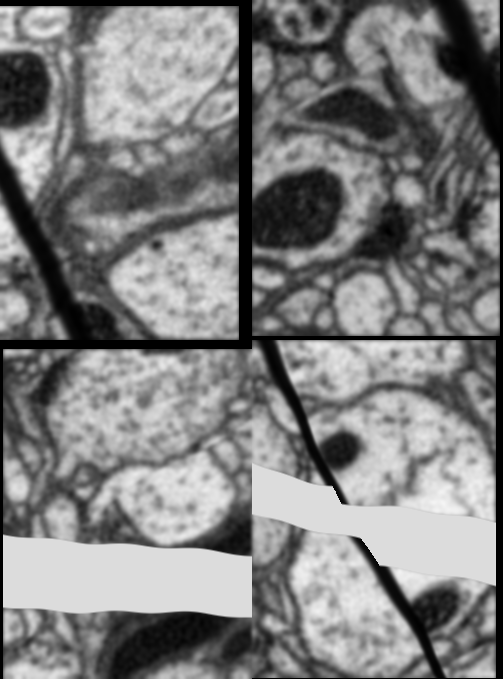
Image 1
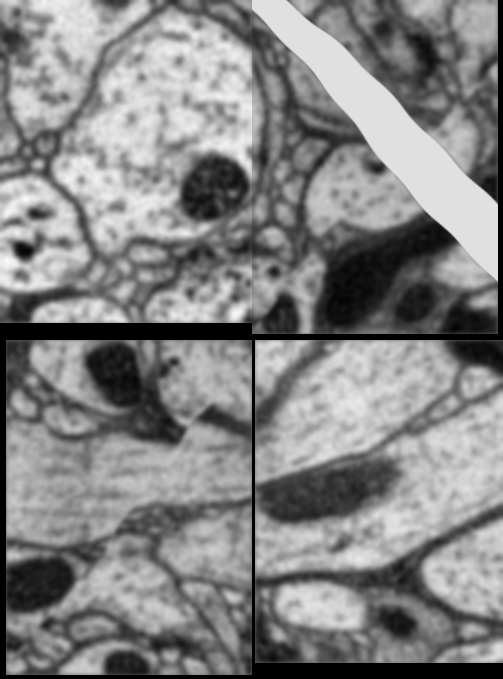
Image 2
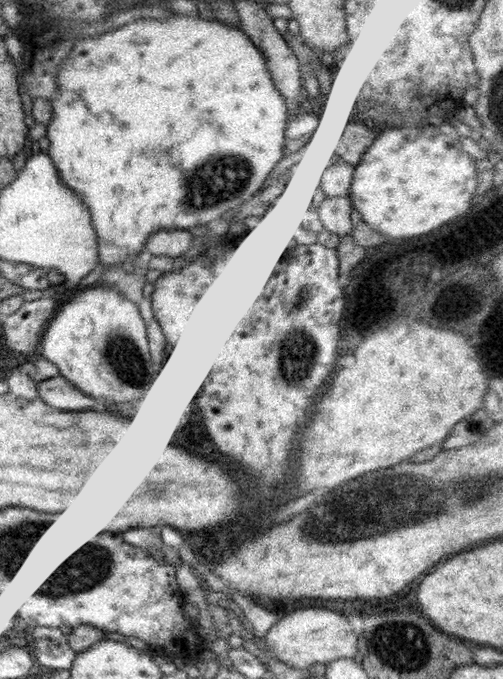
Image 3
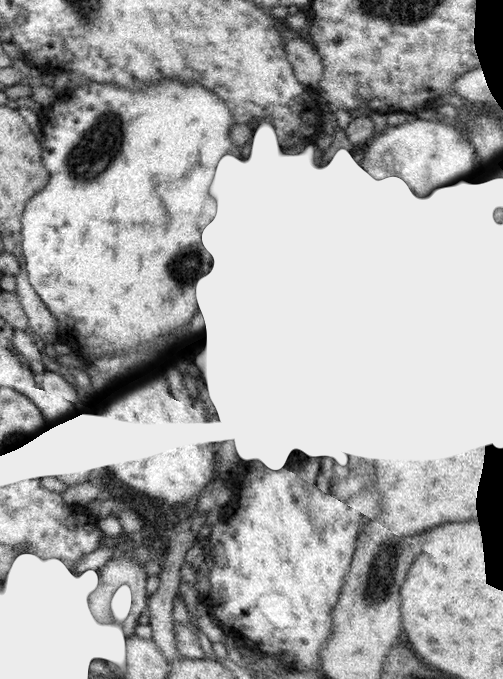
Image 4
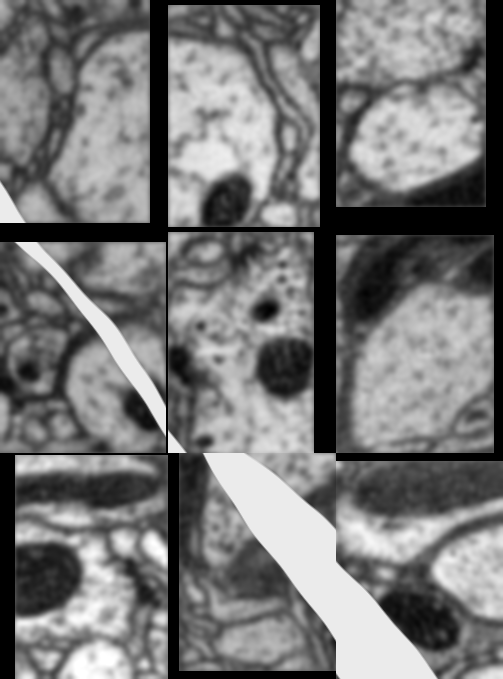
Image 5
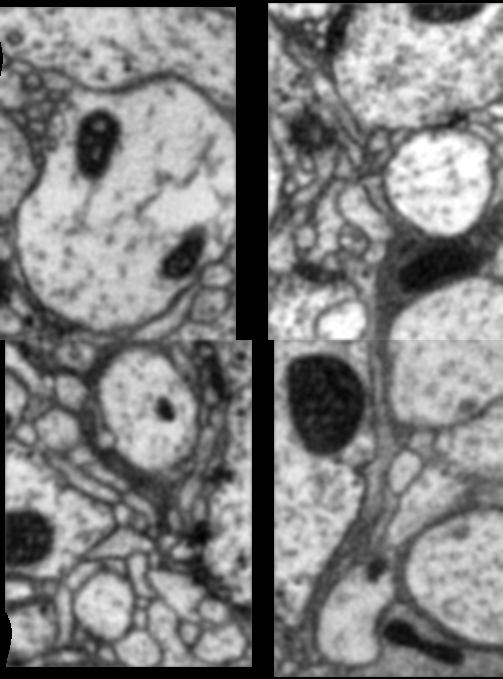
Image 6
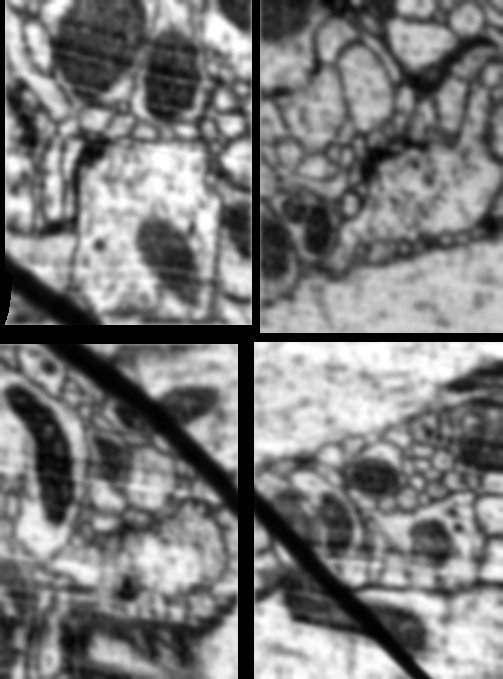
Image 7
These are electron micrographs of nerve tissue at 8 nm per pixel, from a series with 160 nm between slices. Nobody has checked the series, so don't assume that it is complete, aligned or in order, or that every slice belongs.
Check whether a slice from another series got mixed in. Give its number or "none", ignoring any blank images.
7

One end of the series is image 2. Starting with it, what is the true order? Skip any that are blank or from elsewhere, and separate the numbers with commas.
2, 3, 5, 1, 6, 4

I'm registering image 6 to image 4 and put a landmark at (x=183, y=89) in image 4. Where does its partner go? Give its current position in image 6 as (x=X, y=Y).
(x=180, y=110)

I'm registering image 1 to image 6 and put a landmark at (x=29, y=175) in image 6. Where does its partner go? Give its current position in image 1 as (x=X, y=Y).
(x=293, y=532)

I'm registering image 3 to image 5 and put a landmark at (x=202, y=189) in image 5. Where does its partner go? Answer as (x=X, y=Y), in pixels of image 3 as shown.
(x=178, y=187)

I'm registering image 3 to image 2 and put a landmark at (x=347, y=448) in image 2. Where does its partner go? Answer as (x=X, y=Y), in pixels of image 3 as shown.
(x=351, y=473)

